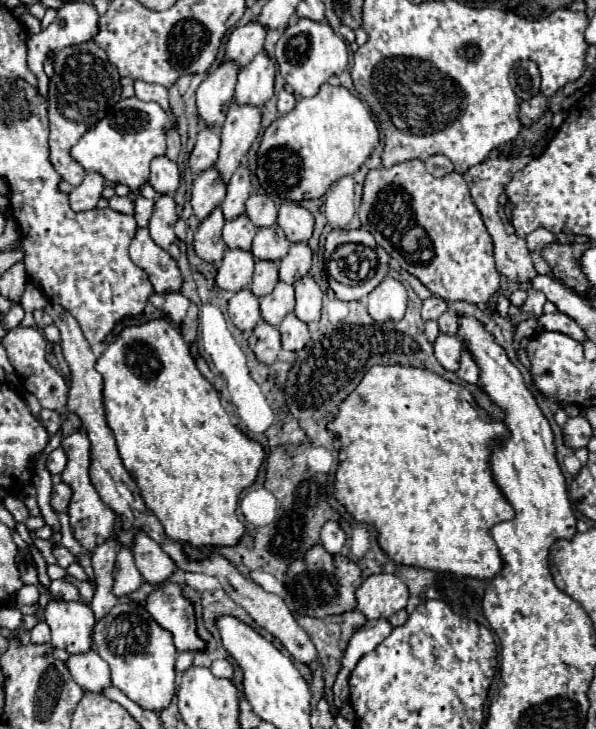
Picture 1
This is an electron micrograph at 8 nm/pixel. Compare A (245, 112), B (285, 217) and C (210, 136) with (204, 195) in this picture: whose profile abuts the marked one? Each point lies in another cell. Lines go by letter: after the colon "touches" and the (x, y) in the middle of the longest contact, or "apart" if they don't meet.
A: touches (220, 174)
B: apart
C: touches (204, 170)

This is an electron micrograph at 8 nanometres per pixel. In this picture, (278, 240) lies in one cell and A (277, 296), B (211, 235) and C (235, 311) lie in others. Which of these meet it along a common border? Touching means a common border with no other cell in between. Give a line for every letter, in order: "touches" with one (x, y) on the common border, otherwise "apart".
A: apart
B: apart
C: apart

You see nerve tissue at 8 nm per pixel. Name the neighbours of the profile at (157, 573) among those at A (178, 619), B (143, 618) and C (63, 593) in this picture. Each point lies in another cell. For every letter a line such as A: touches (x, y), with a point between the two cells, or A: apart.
A: touches (160, 584)
B: apart
C: apart

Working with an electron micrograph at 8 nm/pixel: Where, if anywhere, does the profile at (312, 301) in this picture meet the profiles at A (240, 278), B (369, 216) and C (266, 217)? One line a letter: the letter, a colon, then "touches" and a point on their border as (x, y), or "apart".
A: apart
B: apart
C: apart

